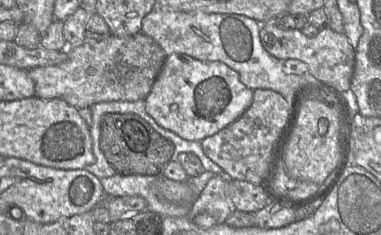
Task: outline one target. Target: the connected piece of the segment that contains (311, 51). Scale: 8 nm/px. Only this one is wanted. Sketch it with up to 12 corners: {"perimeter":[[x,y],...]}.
{"perimeter":[[263,23],[264,49],[297,59],[328,90],[351,87],[355,50],[326,27],[314,37]]}

